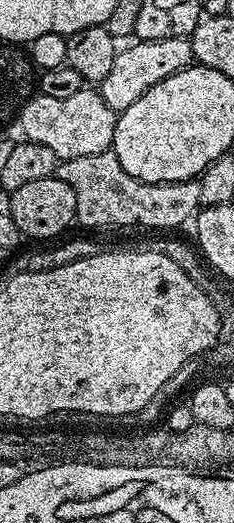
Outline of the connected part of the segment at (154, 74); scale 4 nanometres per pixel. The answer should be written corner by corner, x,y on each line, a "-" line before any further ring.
170,37
166,40
147,40
145,42
134,42
134,47
129,47
126,51
118,50
114,57
114,64
111,67
111,73
108,73
105,80
99,84
99,90
103,101
115,112
123,112
147,89
151,89
159,81
179,73
194,62
192,45
188,38

